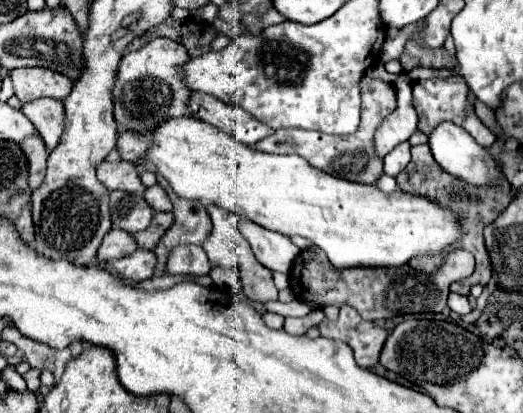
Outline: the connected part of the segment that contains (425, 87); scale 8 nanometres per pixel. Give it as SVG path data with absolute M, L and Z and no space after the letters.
M450 76L448 80L418 80L414 82L412 90L412 106L418 114L418 130L426 136L440 124L440 122L454 122L456 126L462 126L480 146L484 146L484 140L496 140L496 136L482 124L482 120L474 114L474 106L468 102L468 86L464 78Z

